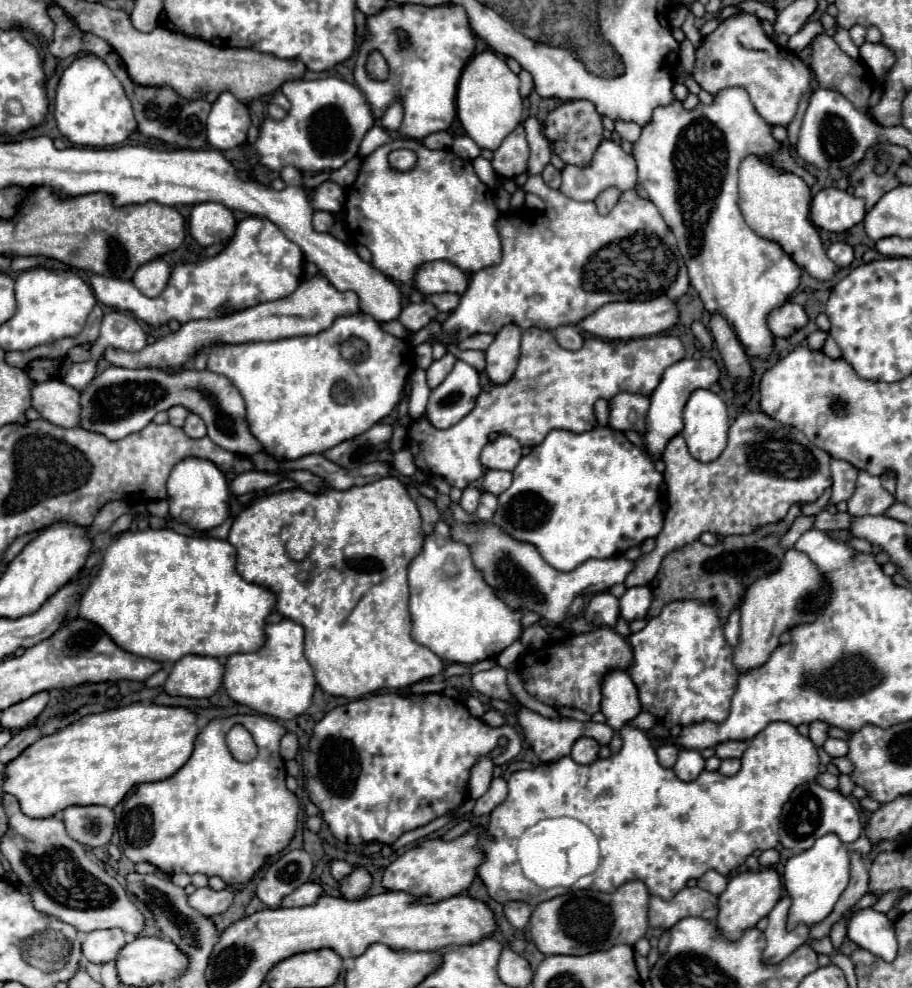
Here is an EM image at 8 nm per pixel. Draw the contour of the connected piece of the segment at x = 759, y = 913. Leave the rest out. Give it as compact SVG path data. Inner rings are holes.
M766 868L766 870L758 870L758 872L742 872L742 874L734 876L728 882L726 890L720 894L720 904L718 904L720 912L716 918L718 928L730 940L738 940L744 930L756 926L756 922L760 918L768 916L768 912L780 900L780 894L782 894L782 880L774 868Z

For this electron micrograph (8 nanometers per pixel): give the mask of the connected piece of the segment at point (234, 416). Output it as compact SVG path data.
M110 366L96 374L92 382L80 392L80 428L106 436L108 440L120 440L132 432L142 430L152 422L154 414L172 406L184 406L198 414L206 424L208 438L220 448L248 456L248 452L262 452L260 442L250 434L246 422L246 408L240 392L230 384L228 378L210 370L128 370Z

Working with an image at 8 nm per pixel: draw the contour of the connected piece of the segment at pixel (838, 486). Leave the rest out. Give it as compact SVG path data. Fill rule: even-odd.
M830 460L830 472L832 472L832 504L838 504L840 500L848 500L854 494L854 486L856 486L856 476L858 470L848 464L846 460Z

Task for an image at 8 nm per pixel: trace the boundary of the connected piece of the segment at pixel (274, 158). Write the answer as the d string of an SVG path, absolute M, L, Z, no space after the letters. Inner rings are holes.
M340 78L290 80L282 86L290 100L290 110L282 120L266 118L260 124L258 138L242 144L244 154L258 158L270 172L280 172L284 166L294 166L300 172L332 172L358 156L364 134L374 126L374 116L362 92Z

